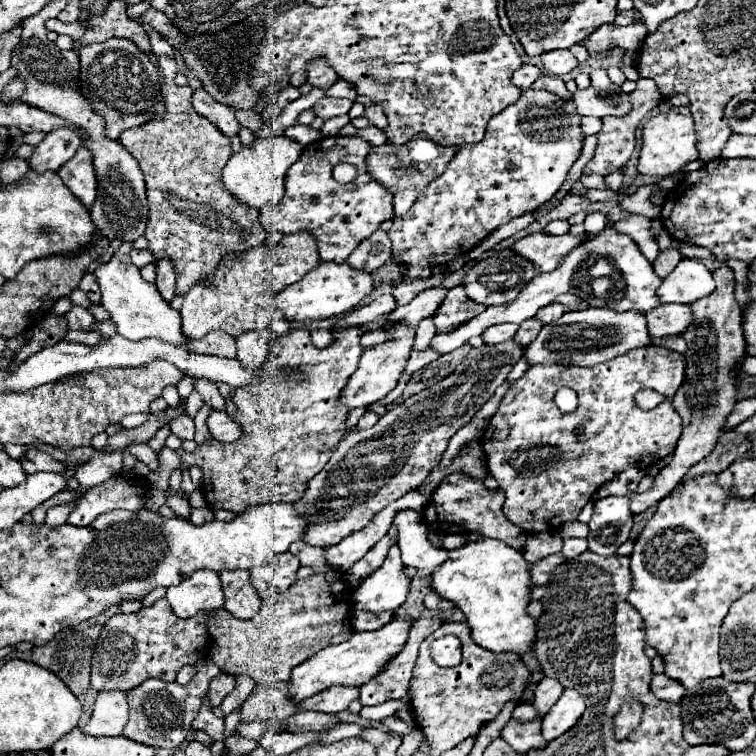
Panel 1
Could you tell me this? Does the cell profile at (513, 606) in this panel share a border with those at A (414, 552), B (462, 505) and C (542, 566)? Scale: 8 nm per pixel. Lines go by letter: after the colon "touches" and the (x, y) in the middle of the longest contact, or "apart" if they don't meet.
A: touches (444, 562)
B: touches (503, 542)
C: touches (530, 576)

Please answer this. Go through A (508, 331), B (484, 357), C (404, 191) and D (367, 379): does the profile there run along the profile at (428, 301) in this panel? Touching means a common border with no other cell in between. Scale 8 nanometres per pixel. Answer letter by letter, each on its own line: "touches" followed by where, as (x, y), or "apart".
A: apart
B: apart
C: apart
D: touches (403, 324)

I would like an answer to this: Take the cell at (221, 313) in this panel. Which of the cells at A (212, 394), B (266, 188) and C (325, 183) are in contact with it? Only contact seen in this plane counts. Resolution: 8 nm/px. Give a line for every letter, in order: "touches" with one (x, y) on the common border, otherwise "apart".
A: apart
B: apart
C: touches (312, 239)

